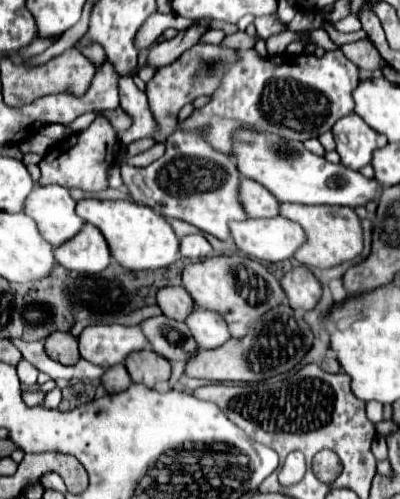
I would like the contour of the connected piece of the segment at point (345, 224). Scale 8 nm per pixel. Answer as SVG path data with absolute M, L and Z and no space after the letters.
M282 203L280 215L298 223L304 231L308 241L294 253L294 257L306 265L316 269L332 269L346 261L356 259L364 249L364 231L360 217L350 207L336 207L336 205L296 205L296 203Z

